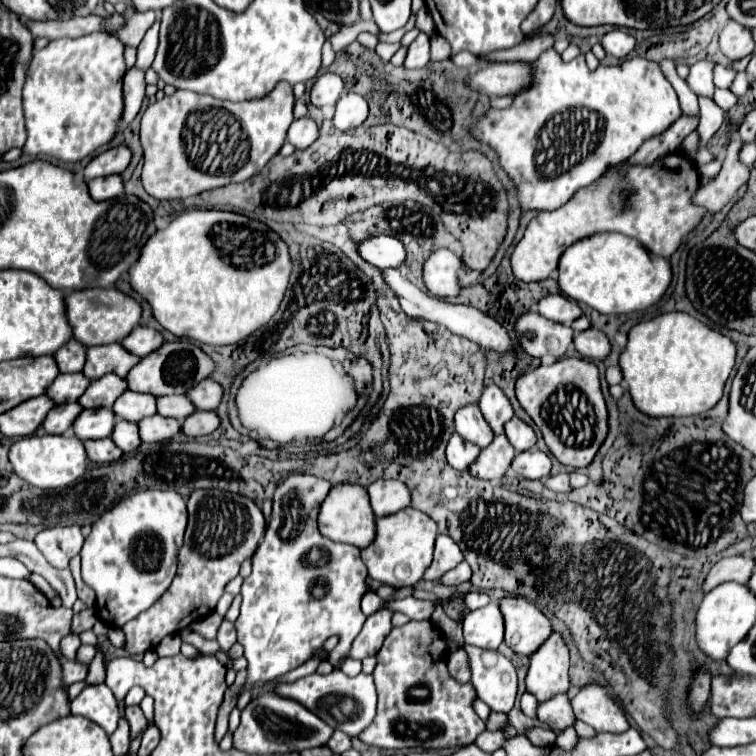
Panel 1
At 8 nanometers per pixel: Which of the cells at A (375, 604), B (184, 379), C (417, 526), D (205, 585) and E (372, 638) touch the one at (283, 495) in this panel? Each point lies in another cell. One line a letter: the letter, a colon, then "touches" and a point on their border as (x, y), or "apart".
A: touches (361, 602)
B: apart
C: touches (364, 563)
D: touches (259, 542)
E: touches (355, 637)

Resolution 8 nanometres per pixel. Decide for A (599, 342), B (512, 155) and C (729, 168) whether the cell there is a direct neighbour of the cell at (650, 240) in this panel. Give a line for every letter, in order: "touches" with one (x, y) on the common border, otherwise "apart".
A: apart
B: touches (577, 191)
C: touches (694, 203)

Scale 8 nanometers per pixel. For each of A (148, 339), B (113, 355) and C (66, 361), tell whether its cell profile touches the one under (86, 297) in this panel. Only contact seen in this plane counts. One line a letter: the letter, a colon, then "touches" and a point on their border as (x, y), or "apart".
A: touches (128, 333)
B: touches (103, 344)
C: touches (78, 342)

